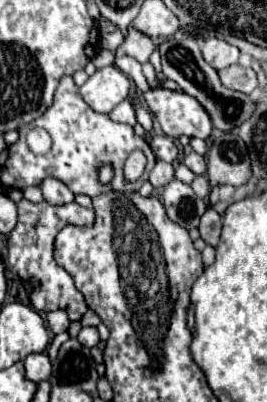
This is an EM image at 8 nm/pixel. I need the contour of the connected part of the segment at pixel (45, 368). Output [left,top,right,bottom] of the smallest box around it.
[25,353,51,383]

